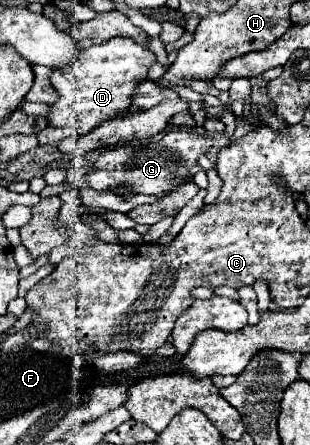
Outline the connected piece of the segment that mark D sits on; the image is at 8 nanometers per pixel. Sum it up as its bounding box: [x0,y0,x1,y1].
[45,38,155,134]

